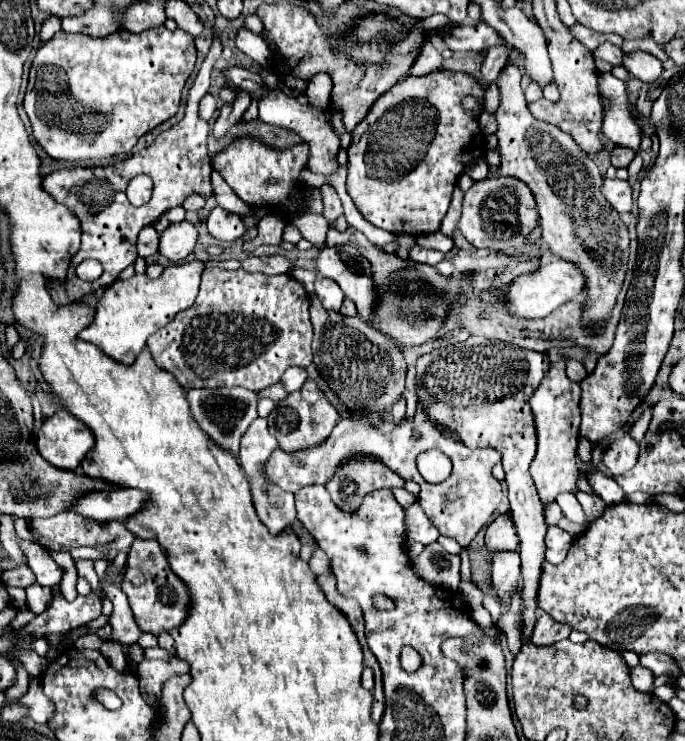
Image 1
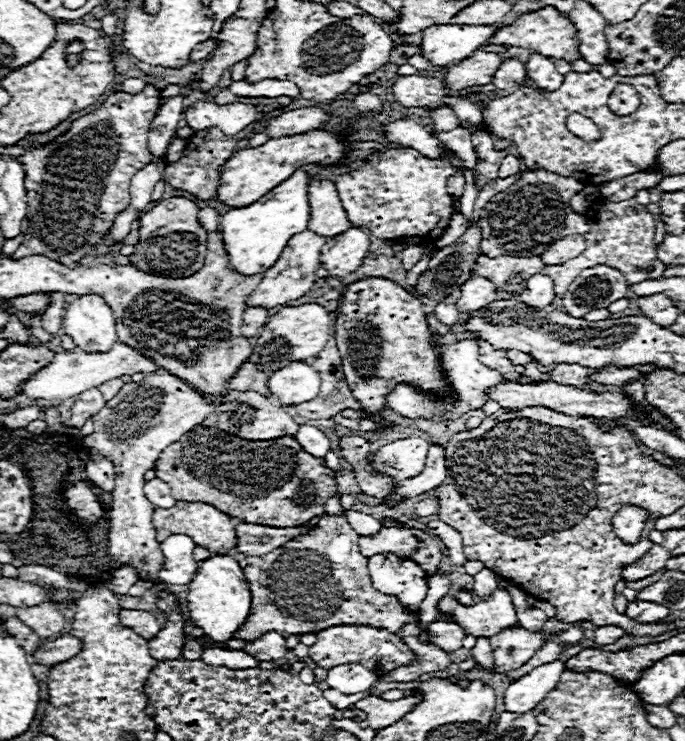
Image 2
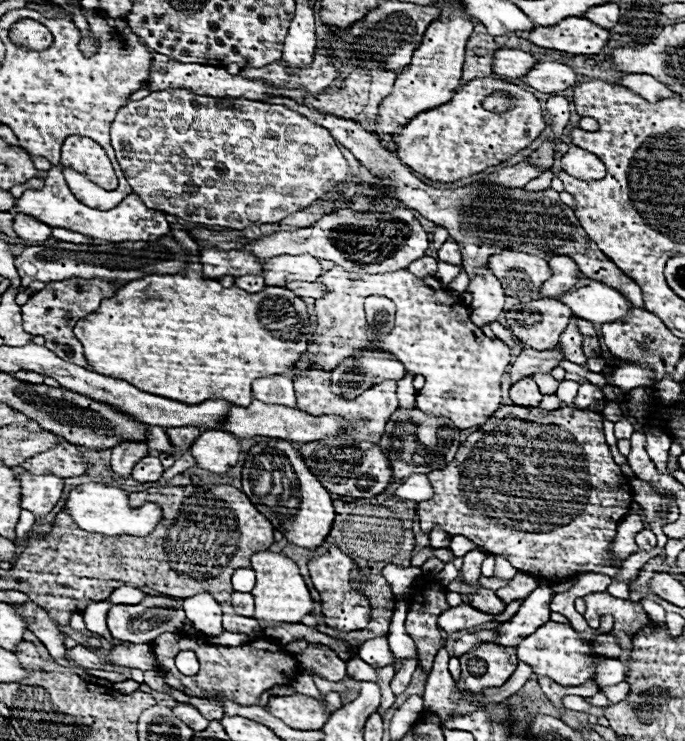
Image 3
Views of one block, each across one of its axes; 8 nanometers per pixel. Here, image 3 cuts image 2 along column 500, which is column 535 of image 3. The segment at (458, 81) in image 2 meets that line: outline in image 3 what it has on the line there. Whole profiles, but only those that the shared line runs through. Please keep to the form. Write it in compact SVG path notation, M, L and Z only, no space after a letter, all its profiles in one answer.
M500 48L494 52L492 72L502 78L522 78L538 60L522 50L516 48Z

